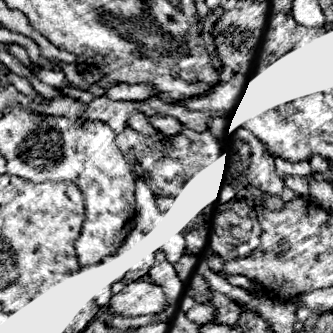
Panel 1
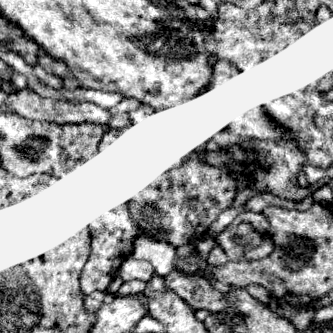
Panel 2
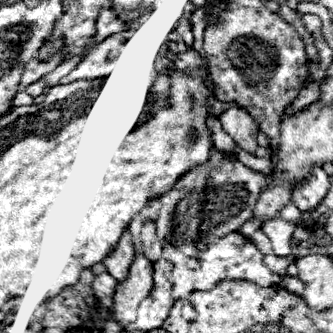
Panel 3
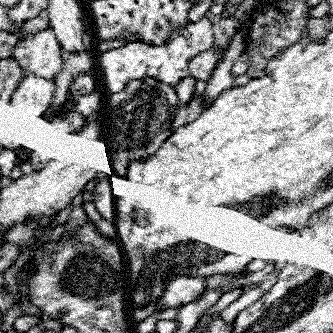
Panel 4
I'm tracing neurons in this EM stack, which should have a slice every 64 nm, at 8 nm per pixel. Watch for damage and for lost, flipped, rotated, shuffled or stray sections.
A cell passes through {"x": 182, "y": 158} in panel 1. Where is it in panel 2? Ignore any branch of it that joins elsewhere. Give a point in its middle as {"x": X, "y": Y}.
{"x": 177, "y": 207}

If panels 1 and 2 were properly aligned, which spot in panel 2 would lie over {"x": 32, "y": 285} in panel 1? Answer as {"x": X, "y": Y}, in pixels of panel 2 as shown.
{"x": 46, "y": 325}

